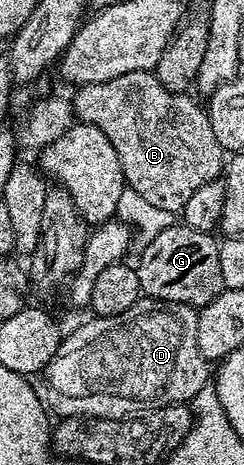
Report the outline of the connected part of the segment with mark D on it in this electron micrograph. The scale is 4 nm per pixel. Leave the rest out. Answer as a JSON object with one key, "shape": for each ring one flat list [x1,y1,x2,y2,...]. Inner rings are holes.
{"shape":[[142,298,131,310,123,310,123,314,89,318,86,324,79,325,62,339,61,349,43,370,45,388,49,391,48,407,61,418,98,416,122,420,124,416,150,412,168,404,191,402,211,380,210,361,199,350,197,313,198,309,190,304]]}

